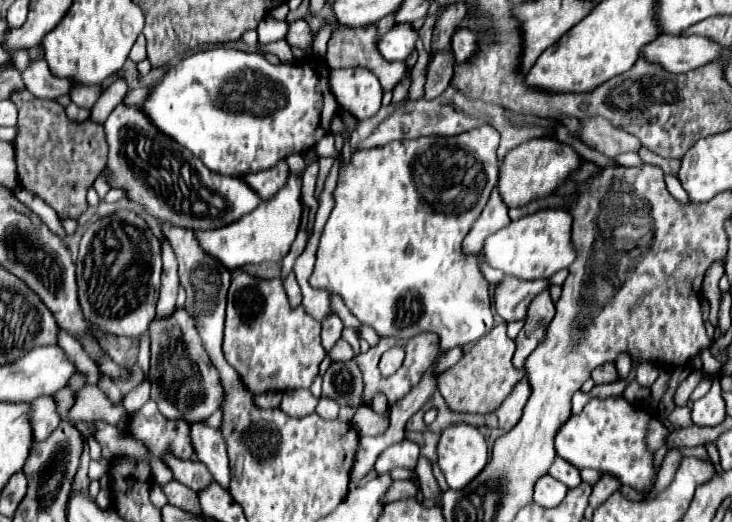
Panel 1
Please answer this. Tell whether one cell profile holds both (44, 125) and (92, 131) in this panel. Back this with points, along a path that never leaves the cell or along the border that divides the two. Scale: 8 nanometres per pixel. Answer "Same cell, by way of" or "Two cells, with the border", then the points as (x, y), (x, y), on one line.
Same cell, by way of (68, 136)

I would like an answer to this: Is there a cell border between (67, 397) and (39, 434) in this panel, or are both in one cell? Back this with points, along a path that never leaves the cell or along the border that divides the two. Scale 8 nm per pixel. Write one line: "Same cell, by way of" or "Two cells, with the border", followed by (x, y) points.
Two cells, with the border (53, 396), (57, 401), (58, 414), (61, 416), (61, 419), (63, 421)

